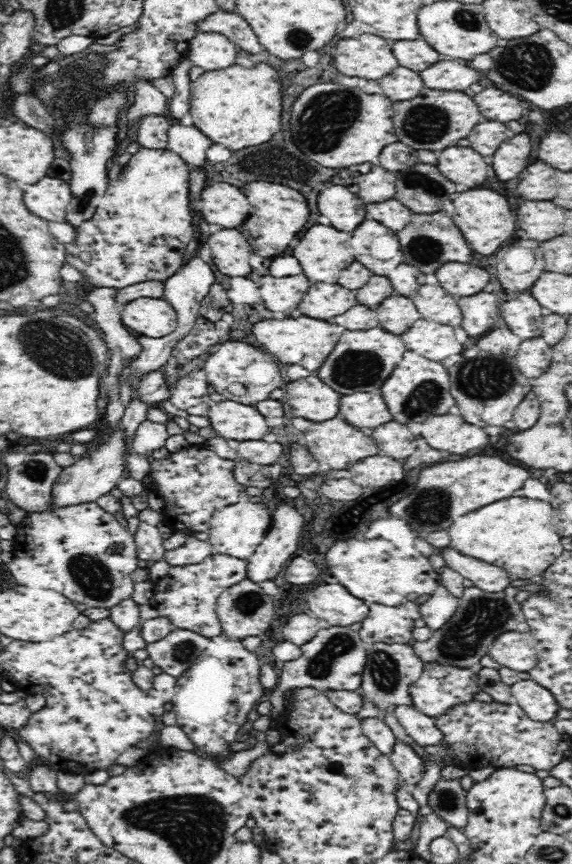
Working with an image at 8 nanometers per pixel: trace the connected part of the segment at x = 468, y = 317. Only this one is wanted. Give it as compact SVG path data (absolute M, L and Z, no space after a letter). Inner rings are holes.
M480 291L469 297L458 297L457 303L462 311L461 326L469 334L469 339L480 337L491 331L500 320L496 295Z

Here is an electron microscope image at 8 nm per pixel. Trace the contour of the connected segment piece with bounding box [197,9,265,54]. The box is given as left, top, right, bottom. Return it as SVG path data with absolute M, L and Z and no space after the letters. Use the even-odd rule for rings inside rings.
M224 11L207 16L202 22L197 24L200 31L218 32L234 41L234 44L241 51L258 54L265 48L258 42L256 34L252 32L252 27L236 12Z

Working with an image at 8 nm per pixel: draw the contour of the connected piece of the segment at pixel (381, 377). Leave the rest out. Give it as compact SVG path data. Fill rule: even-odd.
M380 326L370 330L345 329L334 351L314 374L341 395L355 392L380 393L384 381L392 374L406 352L401 335L395 335Z

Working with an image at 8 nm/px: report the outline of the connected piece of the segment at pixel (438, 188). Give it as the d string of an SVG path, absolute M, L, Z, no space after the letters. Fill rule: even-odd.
M418 162L396 174L396 190L398 190L396 199L402 202L413 214L424 215L442 210L442 204L446 200L452 200L452 196L456 194L456 184L442 174L436 164Z

